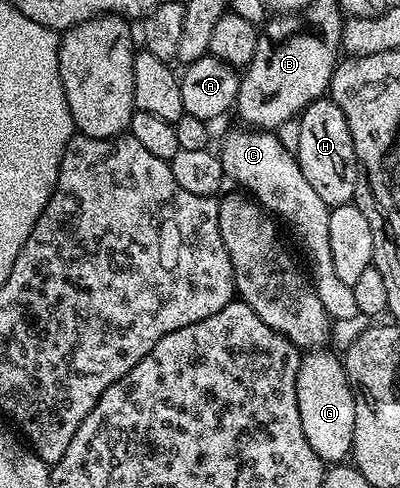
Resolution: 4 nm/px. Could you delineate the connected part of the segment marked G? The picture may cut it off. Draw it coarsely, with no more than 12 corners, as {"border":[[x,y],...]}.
{"border":[[338,354],[300,358],[297,409],[324,464],[353,445],[355,392]]}

